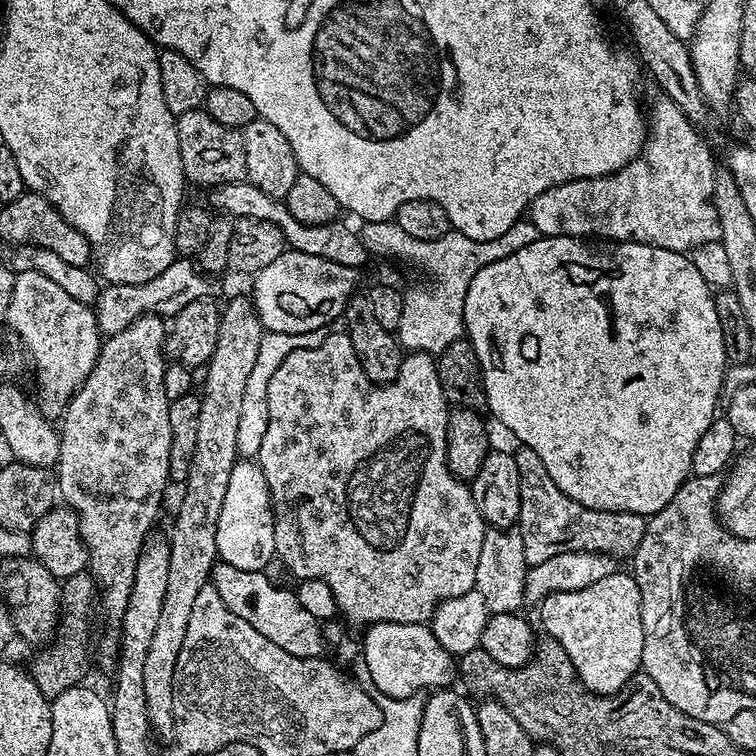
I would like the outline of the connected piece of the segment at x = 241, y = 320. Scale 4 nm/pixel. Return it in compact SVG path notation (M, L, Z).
M247 295L236 296L228 305L223 305L218 346L208 359L204 392L200 396L198 443L190 462L190 474L183 485L184 501L176 512L176 521L172 524L172 532L170 531L170 578L166 578L166 598L162 601L162 614L158 617L158 627L150 642L150 654L146 654L146 667L142 670L142 682L146 689L146 714L152 723L153 733L164 742L171 741L176 735L174 678L178 654L182 654L182 642L186 642L186 626L190 626L190 610L194 610L194 598L198 598L198 590L210 582L212 567L218 562L218 514L222 511L226 486L230 486L230 470L238 459L238 422L242 415L246 382L254 370L265 331L260 322L260 313Z

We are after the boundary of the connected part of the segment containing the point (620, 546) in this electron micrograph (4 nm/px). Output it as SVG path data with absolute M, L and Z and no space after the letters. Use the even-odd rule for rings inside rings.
M523 446L517 449L514 455L518 462L518 482L520 483L518 531L522 538L522 550L526 554L526 562L529 566L546 562L554 558L554 554L563 552L597 552L613 558L621 558L620 556L628 558L638 550L646 534L648 525L646 517L633 512L594 510L582 506L582 502L574 502L574 498L558 490L554 478L546 474L546 466L542 466L542 458L538 458L534 450Z

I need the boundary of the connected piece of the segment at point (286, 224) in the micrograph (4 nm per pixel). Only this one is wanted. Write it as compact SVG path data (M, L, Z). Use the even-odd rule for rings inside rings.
M247 182L221 184L219 188L211 189L210 196L212 196L213 204L211 207L217 213L233 217L236 220L261 220L278 226L284 231L285 245L293 252L314 254L314 258L326 258L330 262L338 262L338 266L350 266L357 270L363 269L364 259L370 256L370 252L360 241L355 227L347 228L346 225L340 224L341 222L319 224L318 226L298 222L298 218L294 218L294 214L290 214L290 210L285 206L283 200L275 200L270 198L270 194L262 194L262 190L258 190L258 186L253 184Z

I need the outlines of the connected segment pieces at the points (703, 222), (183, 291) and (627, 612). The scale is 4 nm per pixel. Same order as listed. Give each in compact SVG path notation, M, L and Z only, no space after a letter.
M660 94L657 97L657 100L652 104L652 112L650 108L646 116L648 134L641 155L631 160L618 172L612 172L608 176L590 178L589 180L571 180L568 184L559 184L543 192L538 198L534 198L534 202L530 205L530 221L540 231L541 236L574 236L577 238L599 238L604 242L634 242L635 244L649 244L650 246L658 246L662 250L674 250L685 254L701 248L703 244L714 244L719 241L720 223L718 222L718 210L712 200L718 165L712 161L712 152L704 145L704 140L700 137L703 135L698 131L696 125L688 121L686 114L682 114L682 110L669 96Z
M177 258L172 261L158 278L150 278L150 282L141 284L108 284L101 291L98 301L94 306L96 324L100 327L105 337L118 334L126 330L126 326L133 324L139 316L158 316L171 318L177 312L190 306L190 302L205 299L209 295L212 284L207 275L199 267L196 268L191 259Z
M611 572L602 582L582 590L550 594L538 605L543 631L566 650L585 689L602 696L618 692L642 668L642 598L635 576L624 572Z

